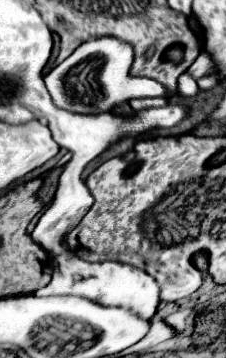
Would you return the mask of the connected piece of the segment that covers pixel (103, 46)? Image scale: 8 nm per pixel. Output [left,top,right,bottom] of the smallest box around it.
[46,35,164,115]

